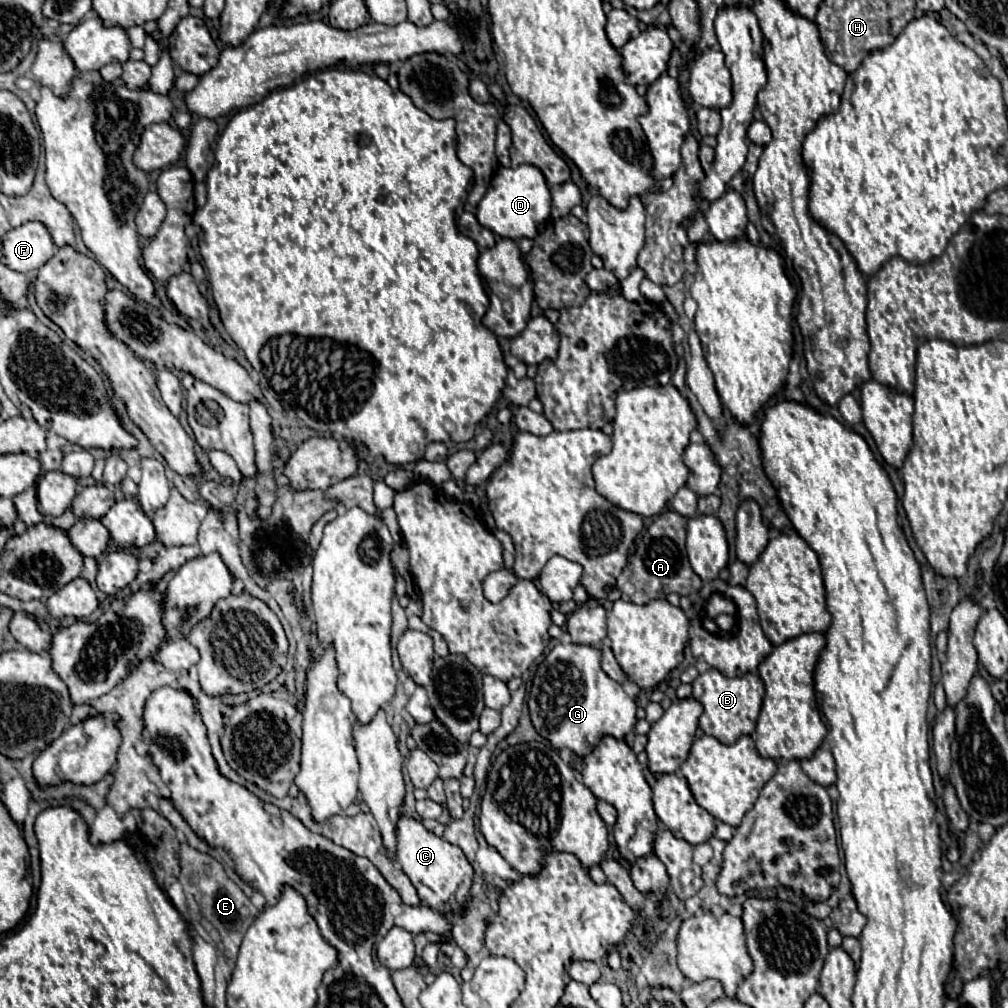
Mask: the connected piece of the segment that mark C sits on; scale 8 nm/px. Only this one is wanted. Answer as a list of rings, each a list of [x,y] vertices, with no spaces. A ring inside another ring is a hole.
[[[400,815],[396,823],[396,859],[402,867],[402,871],[410,877],[412,885],[418,891],[418,897],[426,901],[428,907],[446,913],[446,911],[458,911],[466,903],[468,889],[472,885],[472,865],[464,857],[462,849],[440,839],[432,831],[428,831],[420,821]]]

